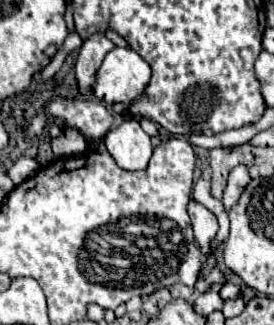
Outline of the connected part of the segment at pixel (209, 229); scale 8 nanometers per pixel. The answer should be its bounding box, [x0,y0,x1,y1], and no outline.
[189,201,217,257]

